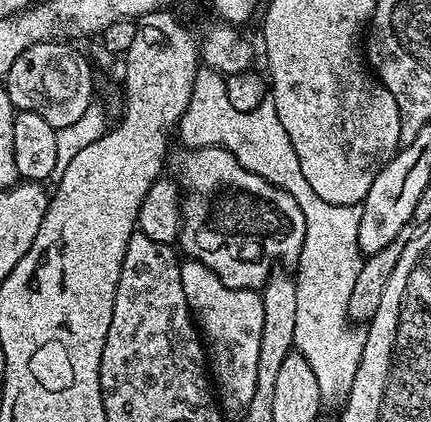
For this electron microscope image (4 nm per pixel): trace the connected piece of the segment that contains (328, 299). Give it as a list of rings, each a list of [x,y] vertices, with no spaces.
[[[206,66],[200,67],[187,113],[179,119],[177,132],[183,135],[184,145],[193,148],[228,148],[245,170],[253,170],[253,174],[284,188],[293,194],[297,206],[301,206],[307,229],[297,261],[299,272],[295,276],[297,323],[293,329],[294,351],[309,362],[317,377],[317,386],[321,386],[324,405],[330,406],[353,386],[353,378],[357,374],[355,364],[347,364],[347,368],[331,368],[331,356],[355,356],[355,352],[351,352],[351,336],[343,336],[343,319],[348,317],[347,307],[353,294],[353,284],[357,282],[357,274],[363,265],[357,242],[363,210],[357,204],[337,206],[325,202],[325,198],[317,198],[317,194],[313,194],[313,186],[309,186],[309,182],[305,182],[305,174],[301,174],[297,150],[293,150],[293,142],[289,142],[289,134],[285,134],[285,126],[281,126],[281,118],[277,118],[273,101],[269,98],[263,100],[261,106],[252,112],[233,110],[229,94],[225,94],[226,85],[225,77],[219,72]]]

